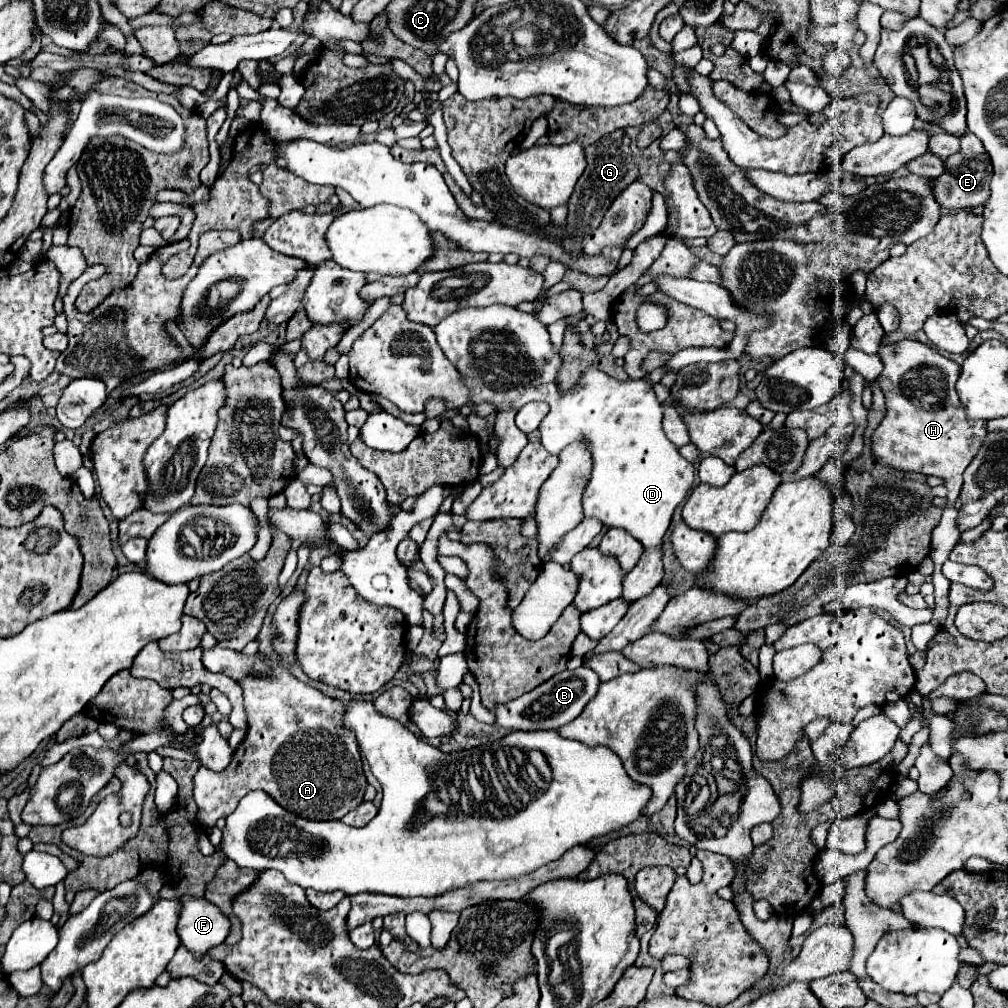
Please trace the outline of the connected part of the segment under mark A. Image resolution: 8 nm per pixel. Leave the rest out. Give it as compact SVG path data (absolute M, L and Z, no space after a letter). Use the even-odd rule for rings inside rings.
M261 651L259 655L261 659L265 659L265 663L269 663L271 675L245 677L237 681L243 689L245 713L249 721L245 741L235 749L233 761L225 771L213 773L207 771L205 767L199 767L199 771L193 777L193 799L199 807L197 813L199 823L207 829L213 827L217 819L227 817L235 811L239 799L243 799L247 793L255 789L269 793L283 809L295 813L297 817L315 821L343 819L343 815L347 815L349 811L357 809L363 803L363 793L367 787L367 779L357 749L357 739L353 731L349 731L349 727L341 727L343 703L329 699L321 691L301 683L283 665L267 659Z

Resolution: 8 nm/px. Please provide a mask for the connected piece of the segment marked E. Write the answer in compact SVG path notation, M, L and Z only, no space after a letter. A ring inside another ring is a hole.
M965 133L961 137L961 149L957 151L957 155L951 155L949 159L945 159L945 173L933 179L933 185L931 185L933 195L937 203L941 203L941 207L949 211L975 209L979 205L985 205L985 201L989 199L991 175L993 175L991 159L983 149L983 143L973 133Z

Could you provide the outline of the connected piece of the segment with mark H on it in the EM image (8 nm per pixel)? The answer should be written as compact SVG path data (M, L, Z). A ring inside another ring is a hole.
M903 339L893 345L881 345L877 355L883 361L883 371L877 377L885 403L887 415L881 425L873 433L871 451L885 465L891 465L899 471L917 471L923 475L937 475L945 481L947 487L947 507L943 509L943 517L939 525L933 529L931 541L931 559L933 559L933 585L935 585L935 605L931 623L941 629L949 609L949 579L943 577L941 565L949 559L949 553L957 545L959 527L957 527L957 497L963 485L963 471L969 467L971 459L977 455L983 439L987 435L985 421L967 421L965 409L957 399L955 381L961 373L961 367L943 357L937 349L923 345L919 341ZM901 377L903 377L903 393L901 393Z

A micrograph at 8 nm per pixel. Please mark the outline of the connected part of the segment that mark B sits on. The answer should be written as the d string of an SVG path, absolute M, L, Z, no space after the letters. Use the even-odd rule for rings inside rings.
M577 667L575 671L563 671L563 673L553 675L541 687L535 687L533 691L521 695L515 701L497 705L493 713L497 715L497 723L511 731L515 731L515 729L521 729L521 731L557 729L557 727L563 727L565 723L573 721L585 709L585 705L595 697L599 683L601 681L593 669Z

